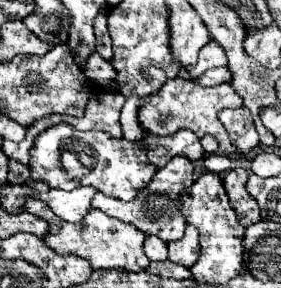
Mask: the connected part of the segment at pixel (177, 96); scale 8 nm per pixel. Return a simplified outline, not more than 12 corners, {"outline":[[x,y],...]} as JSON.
{"outline":[[178,76],[142,100],[148,134],[184,128],[234,154],[218,112],[240,108],[226,82],[202,88]]}

